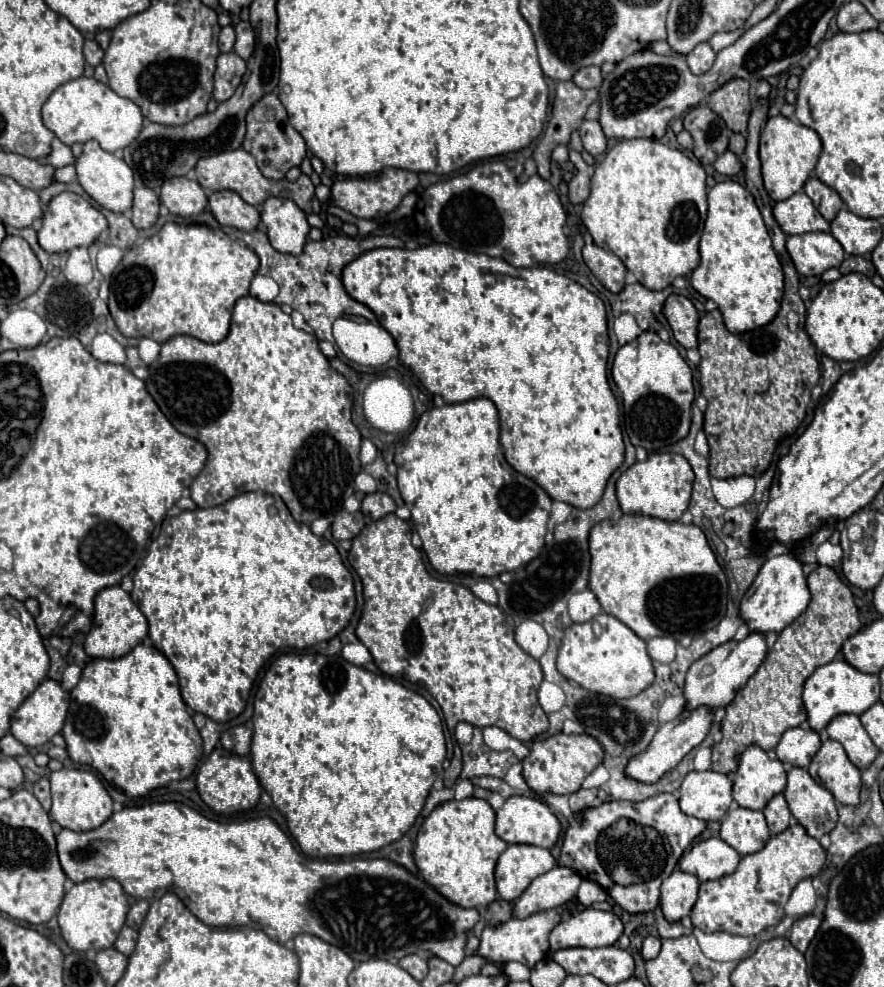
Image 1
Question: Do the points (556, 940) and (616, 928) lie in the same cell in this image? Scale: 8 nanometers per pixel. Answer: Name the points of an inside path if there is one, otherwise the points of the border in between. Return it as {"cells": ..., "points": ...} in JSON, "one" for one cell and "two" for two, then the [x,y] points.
{"cells":"one","points":[[563,934],[574,931]]}

